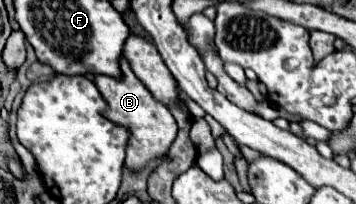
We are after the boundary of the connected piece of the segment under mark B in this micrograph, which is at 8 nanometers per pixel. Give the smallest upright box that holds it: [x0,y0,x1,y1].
[94,57,178,171]

